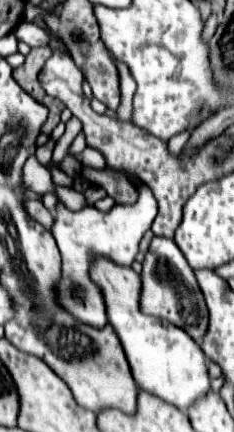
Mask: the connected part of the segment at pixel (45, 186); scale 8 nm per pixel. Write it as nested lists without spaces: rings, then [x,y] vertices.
[[[31,156],[31,158],[25,162],[25,166],[23,166],[23,184],[25,184],[29,190],[35,190],[37,194],[55,192],[49,170],[47,170],[45,166],[41,166],[35,156]]]

